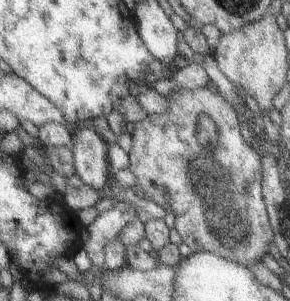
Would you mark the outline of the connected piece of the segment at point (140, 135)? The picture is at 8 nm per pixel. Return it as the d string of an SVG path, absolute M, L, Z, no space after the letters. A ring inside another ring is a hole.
M202 87L195 89L178 88L174 89L167 98L167 109L160 114L151 114L147 118L140 122L135 122L133 132L131 134L130 150L127 152L129 158L129 170L135 176L136 184L132 187L134 194L138 198L145 201L152 201L157 205L169 204L171 206L171 212L174 215L174 228L181 238L181 242L184 242L190 248L192 253L200 251L206 251L216 256L240 263L246 266L247 264L254 264L261 262L262 256L268 253L268 246L273 240L273 234L269 225L269 220L266 214L265 204L261 195L261 166L260 166L260 153L250 148L250 145L246 143L240 133L238 132L238 118L234 109L216 92L212 87ZM200 115L206 115L212 119L214 125L218 130L218 145L214 145L209 149L205 149L195 137L197 129L197 120Z

